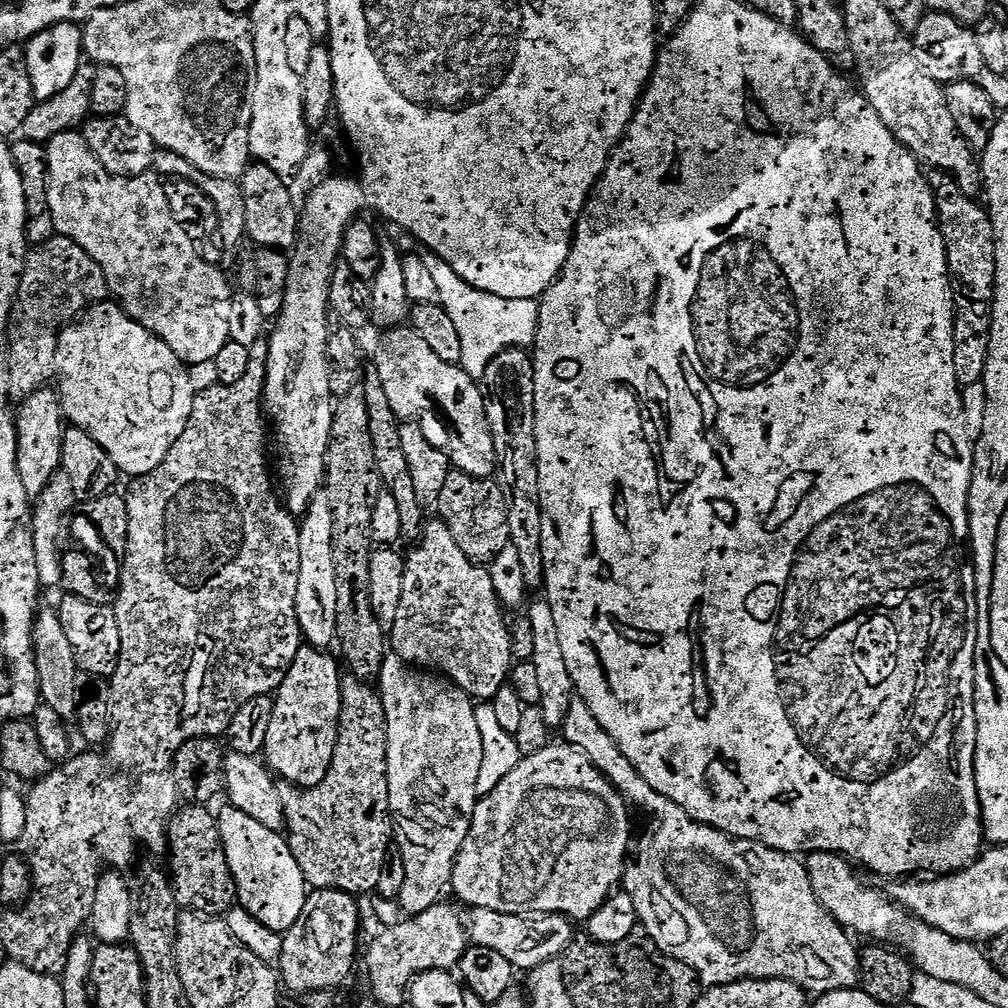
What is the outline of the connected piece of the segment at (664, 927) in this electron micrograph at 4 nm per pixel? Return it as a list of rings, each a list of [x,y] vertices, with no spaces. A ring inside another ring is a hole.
[[[579,698],[573,699],[570,710],[566,714],[562,735],[564,735],[562,736],[563,743],[571,744],[579,752],[584,752],[586,758],[590,758],[592,765],[623,794],[629,805],[636,807],[637,804],[652,819],[653,828],[652,833],[648,836],[649,841],[644,840],[641,842],[640,853],[637,854],[636,861],[634,861],[634,856],[631,863],[625,867],[622,888],[623,891],[630,894],[630,898],[634,902],[637,921],[642,925],[648,939],[653,940],[656,947],[664,955],[673,956],[675,960],[683,960],[686,966],[690,966],[696,971],[701,985],[704,986],[733,984],[739,980],[789,980],[797,984],[799,988],[804,989],[805,993],[812,994],[812,992],[816,992],[815,994],[823,994],[837,992],[843,988],[856,988],[860,984],[860,952],[858,948],[852,945],[853,937],[845,929],[841,928],[839,922],[818,902],[808,877],[808,869],[801,861],[800,864],[796,861],[799,859],[795,855],[779,852],[753,840],[737,840],[735,836],[728,836],[708,824],[700,824],[697,820],[691,820],[686,814],[686,810],[682,810],[682,806],[670,802],[670,798],[655,792],[650,786],[650,782],[646,782],[646,778],[642,778],[638,774],[638,770],[626,759],[620,747],[614,742],[614,738],[610,738],[610,734],[606,734],[606,730],[602,730],[602,726],[594,718],[594,714],[590,714],[590,710],[584,705],[583,700]]]

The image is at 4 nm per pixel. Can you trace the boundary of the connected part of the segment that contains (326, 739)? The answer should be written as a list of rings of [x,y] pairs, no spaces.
[[[301,646],[284,680],[274,693],[274,703],[267,717],[268,728],[263,729],[264,744],[262,760],[277,777],[280,776],[289,785],[297,788],[313,788],[322,782],[328,773],[332,754],[336,749],[336,738],[340,733],[340,706],[342,703],[342,671],[336,665],[336,660],[327,651],[311,646]]]

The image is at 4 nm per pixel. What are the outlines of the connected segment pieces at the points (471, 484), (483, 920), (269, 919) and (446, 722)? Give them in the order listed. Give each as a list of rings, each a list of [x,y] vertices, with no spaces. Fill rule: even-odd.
[[[449,471],[438,504],[439,519],[450,530],[458,550],[462,550],[468,560],[488,562],[484,560],[494,559],[509,543],[508,503],[504,501],[504,489],[495,479]]]
[[[472,908],[468,921],[469,941],[475,946],[497,951],[506,958],[517,971],[531,972],[548,960],[557,959],[563,955],[565,946],[573,937],[573,923],[567,917],[546,914],[533,918],[510,916],[500,911]]]
[[[224,806],[218,812],[218,827],[228,871],[234,882],[236,879],[236,888],[240,891],[239,903],[262,926],[285,933],[297,922],[310,893],[296,859],[287,847],[280,846],[276,852],[274,845],[267,844],[264,840],[274,836],[273,829],[262,826],[262,822],[254,822],[254,818],[242,814],[242,810]]]
[[[395,654],[383,657],[378,669],[379,680],[378,695],[384,707],[384,727],[388,729],[388,811],[405,874],[398,904],[404,914],[417,916],[441,903],[443,896],[440,895],[449,891],[452,867],[472,825],[478,799],[478,770],[482,767],[482,739],[475,718],[477,705],[452,681],[417,670]]]

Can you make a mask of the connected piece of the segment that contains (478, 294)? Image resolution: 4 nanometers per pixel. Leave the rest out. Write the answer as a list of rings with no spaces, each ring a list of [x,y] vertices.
[[[428,254],[423,257],[426,270],[437,287],[438,303],[454,324],[458,342],[462,346],[460,367],[474,378],[480,377],[495,356],[507,348],[527,349],[536,343],[536,327],[540,306],[534,300],[511,300],[498,298],[498,294],[486,294],[470,286],[441,256]]]

